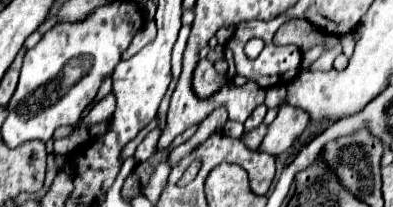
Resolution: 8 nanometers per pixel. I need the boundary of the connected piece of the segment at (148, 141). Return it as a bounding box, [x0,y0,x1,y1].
[134,127,160,163]

